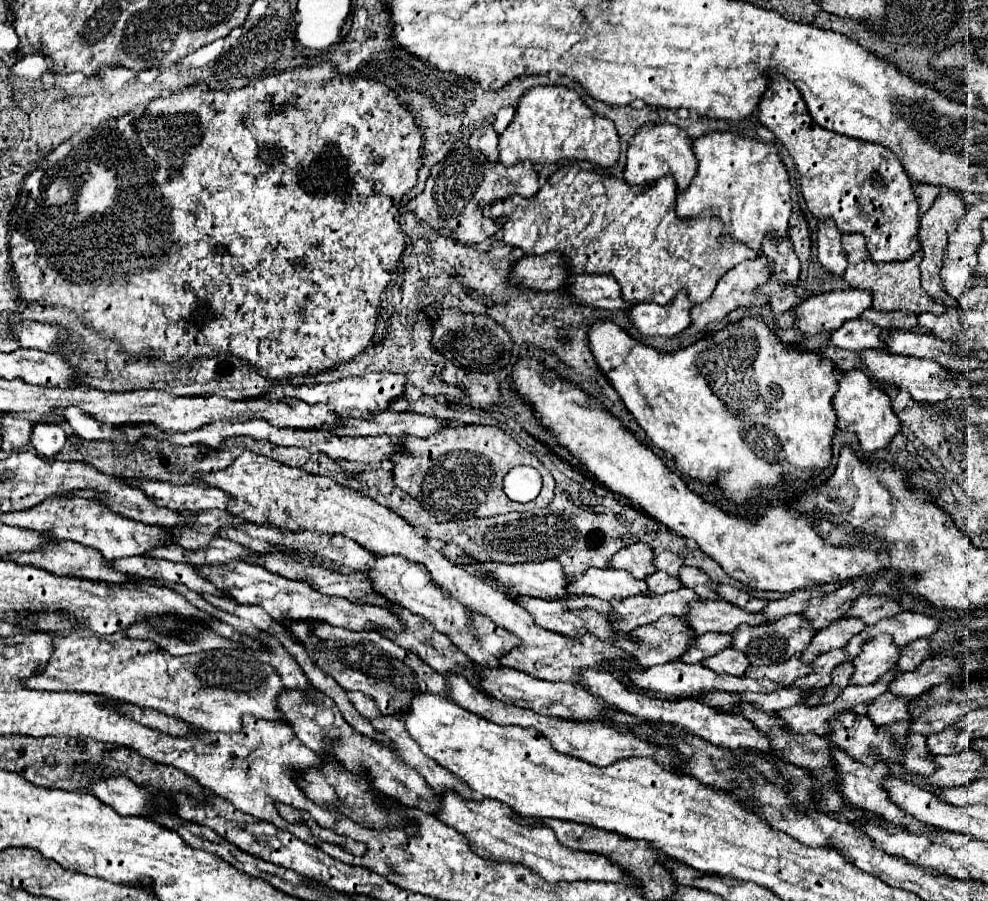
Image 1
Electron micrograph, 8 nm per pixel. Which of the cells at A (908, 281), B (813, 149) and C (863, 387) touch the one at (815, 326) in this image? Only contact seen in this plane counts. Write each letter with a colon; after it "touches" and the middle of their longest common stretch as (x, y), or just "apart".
A: touches (866, 290)
B: apart
C: apart

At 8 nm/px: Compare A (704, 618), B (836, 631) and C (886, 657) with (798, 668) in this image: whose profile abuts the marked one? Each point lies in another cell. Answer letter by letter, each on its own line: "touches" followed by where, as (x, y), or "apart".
A: apart
B: touches (802, 661)
C: apart

